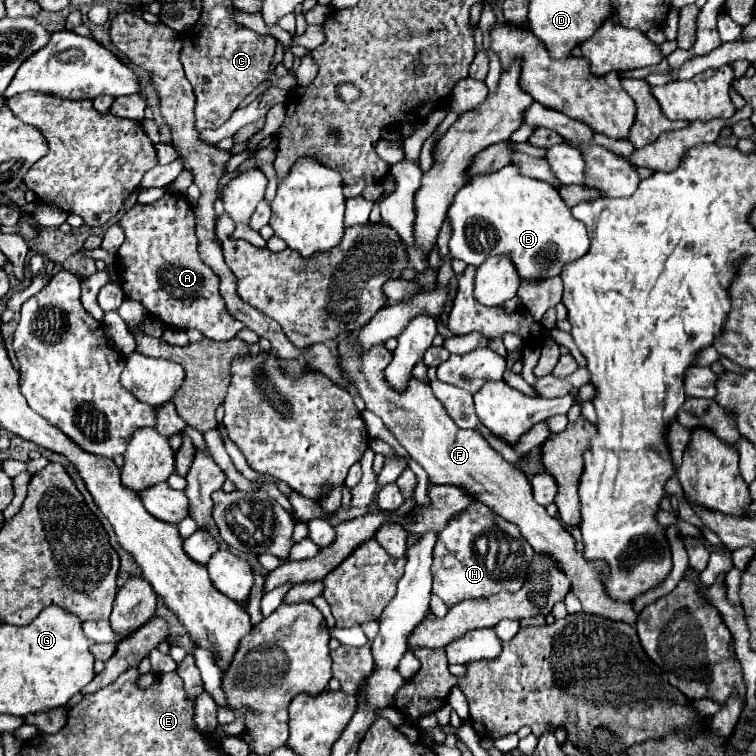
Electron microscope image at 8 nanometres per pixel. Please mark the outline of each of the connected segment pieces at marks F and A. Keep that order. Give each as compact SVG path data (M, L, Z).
M379 346L379 350L371 350L371 354L363 354L363 358L359 358L359 354L339 354L339 360L345 376L359 388L367 410L375 412L385 422L399 444L407 450L409 458L417 460L423 466L431 484L459 486L471 498L491 508L497 516L517 524L523 538L533 546L537 554L555 556L559 566L567 570L567 576L573 582L571 592L581 600L587 614L599 614L605 618L631 622L631 626L635 626L637 612L633 610L633 604L619 604L611 600L605 586L599 582L599 576L607 572L607 564L587 562L583 554L575 550L573 536L563 530L563 526L555 518L547 516L545 508L533 500L529 478L521 470L505 462L501 454L497 454L479 432L457 428L449 414L443 410L443 404L431 392L429 384L411 378L409 388L403 394L395 394L395 390L391 390L391 386L387 386L387 380L383 378L383 366L391 362L391 352L385 346Z
M163 194L157 202L141 206L135 204L129 212L125 212L119 220L119 226L125 232L125 242L121 244L117 256L117 274L119 284L127 298L141 302L149 314L159 318L165 326L187 330L197 328L209 340L231 340L241 332L245 326L243 322L235 320L219 294L219 276L201 262L197 252L197 236L195 236L195 214L191 204L181 194Z

